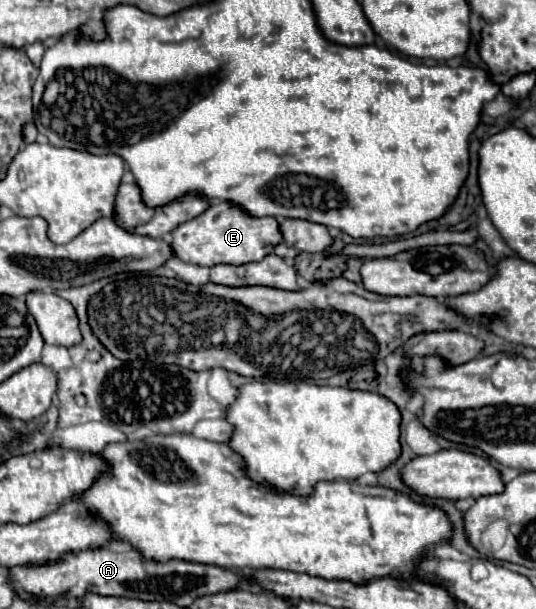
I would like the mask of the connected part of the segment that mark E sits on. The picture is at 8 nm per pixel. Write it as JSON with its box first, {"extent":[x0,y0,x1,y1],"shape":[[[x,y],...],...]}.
{"extent":[172,199,282,265],"shape":[[[216,199],[212,205],[198,217],[182,223],[172,231],[172,247],[176,257],[196,265],[242,265],[260,261],[274,251],[274,247],[282,243],[282,231],[278,229],[278,221],[274,217],[252,217],[238,203]]]}

